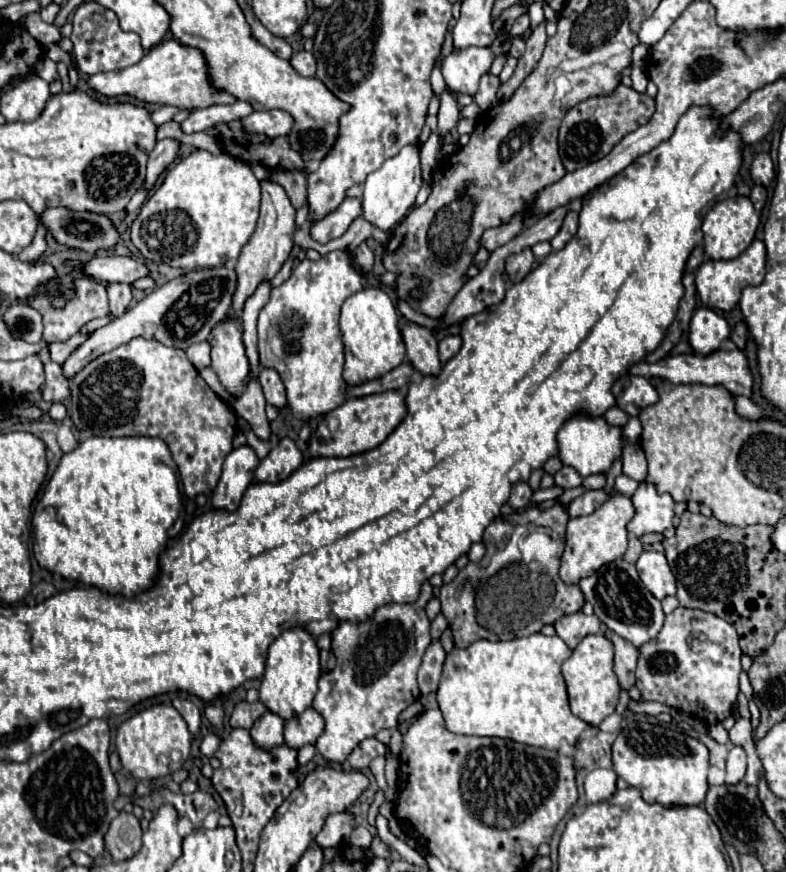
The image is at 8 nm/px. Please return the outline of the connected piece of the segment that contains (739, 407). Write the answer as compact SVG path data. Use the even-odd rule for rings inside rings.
M734 396L736 398L736 412L742 414L744 418L752 418L752 420L760 420L764 418L764 410L762 406L758 406L754 400L750 398L740 398L740 396Z

